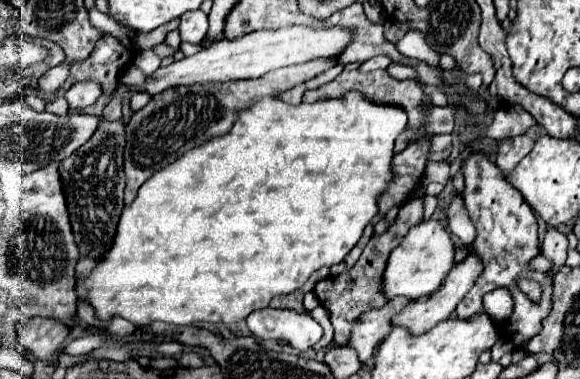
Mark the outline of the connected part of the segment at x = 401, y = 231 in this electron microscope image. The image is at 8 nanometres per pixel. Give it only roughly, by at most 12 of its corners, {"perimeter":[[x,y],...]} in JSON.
{"perimeter":[[423,196],[401,206],[353,270],[317,282],[335,342],[347,346],[363,312],[387,304],[383,272],[407,230],[423,220]]}

